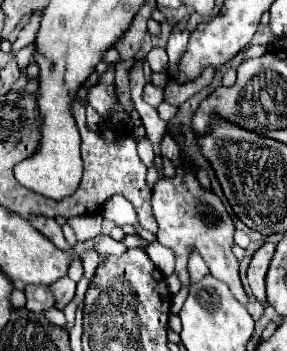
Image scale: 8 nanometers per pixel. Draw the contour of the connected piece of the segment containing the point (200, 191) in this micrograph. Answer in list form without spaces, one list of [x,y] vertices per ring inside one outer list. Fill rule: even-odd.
[[[172,126],[170,128],[170,136],[174,138],[174,142],[180,148],[180,166],[176,168],[176,174],[172,178],[162,176],[156,180],[154,188],[152,188],[152,212],[154,218],[158,222],[158,242],[170,250],[174,250],[176,254],[176,276],[180,279],[181,285],[187,285],[189,282],[188,258],[192,252],[198,252],[204,262],[208,264],[210,272],[218,278],[224,280],[230,286],[230,292],[234,294],[234,298],[242,304],[248,306],[248,296],[242,288],[240,282],[240,262],[232,252],[234,246],[234,222],[230,218],[230,214],[226,212],[222,200],[210,190],[210,188],[202,188],[198,178],[196,178],[196,168],[190,160],[190,156],[184,152],[184,134],[180,126]]]

